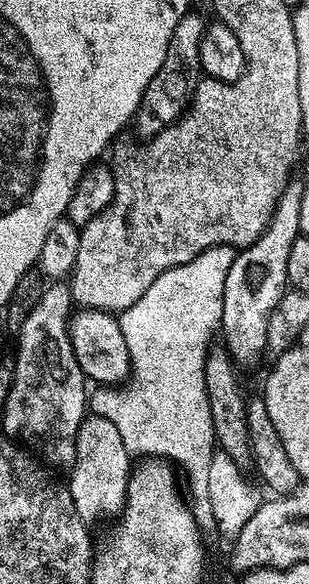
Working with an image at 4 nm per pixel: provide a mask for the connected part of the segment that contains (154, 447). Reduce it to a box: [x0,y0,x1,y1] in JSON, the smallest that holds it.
[87,246,237,503]

